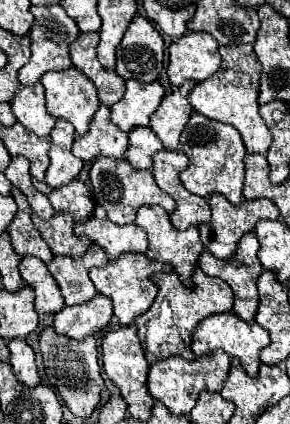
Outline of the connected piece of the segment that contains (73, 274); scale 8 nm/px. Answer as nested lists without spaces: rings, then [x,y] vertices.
[[[54,256],[46,266],[58,282],[68,306],[82,304],[96,296],[96,288],[88,280],[88,268],[80,260],[70,256]]]

